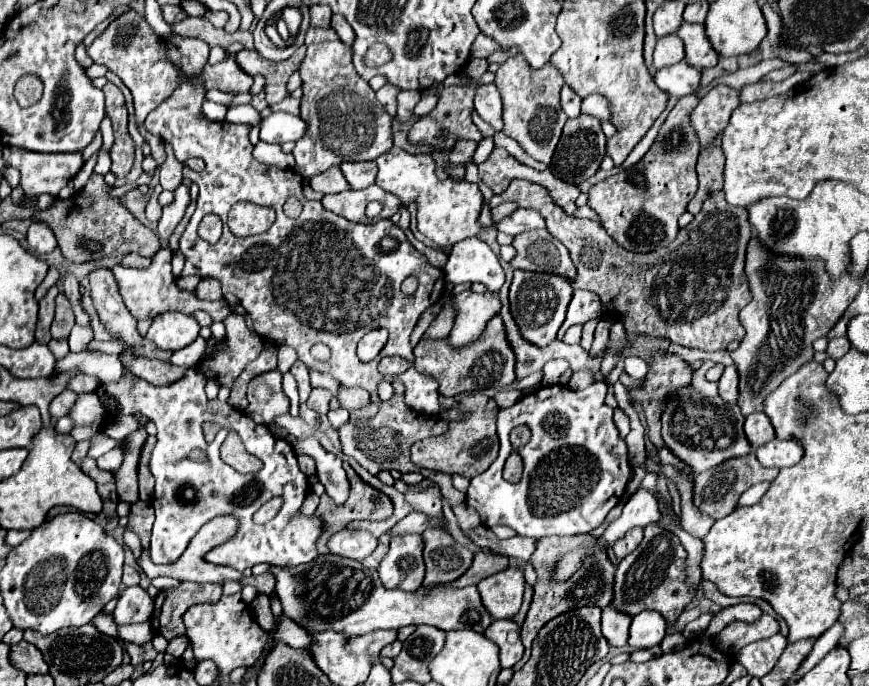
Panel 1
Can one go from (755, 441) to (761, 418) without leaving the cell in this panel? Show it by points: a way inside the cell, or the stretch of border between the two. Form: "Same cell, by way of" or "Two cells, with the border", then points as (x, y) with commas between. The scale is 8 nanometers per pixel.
Same cell, by way of (760, 430)

